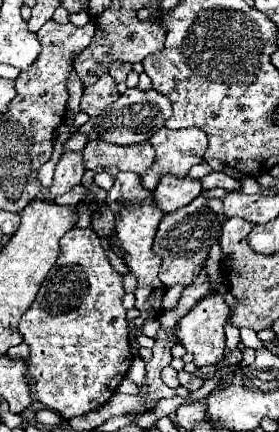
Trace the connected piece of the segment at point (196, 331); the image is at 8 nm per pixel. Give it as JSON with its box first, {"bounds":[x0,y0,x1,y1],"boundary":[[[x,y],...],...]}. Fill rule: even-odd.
{"bounds":[175,294,229,368],"boundary":[[[207,294],[205,298],[201,298],[191,310],[189,314],[185,314],[179,322],[177,322],[177,330],[175,336],[179,340],[179,344],[191,352],[195,356],[195,366],[203,368],[203,366],[211,366],[217,364],[223,356],[225,356],[225,320],[229,318],[229,306],[225,304],[221,294]]]}

